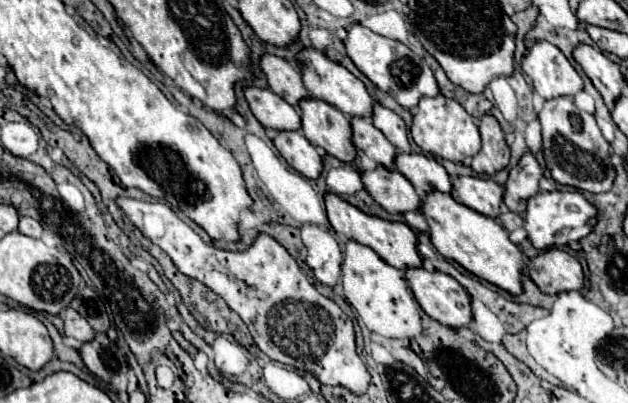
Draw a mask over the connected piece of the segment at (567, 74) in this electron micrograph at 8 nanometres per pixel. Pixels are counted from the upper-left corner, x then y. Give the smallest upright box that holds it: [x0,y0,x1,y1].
[522,40,582,100]

